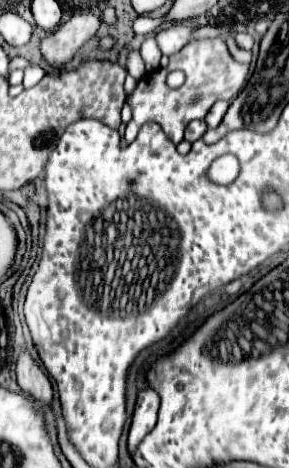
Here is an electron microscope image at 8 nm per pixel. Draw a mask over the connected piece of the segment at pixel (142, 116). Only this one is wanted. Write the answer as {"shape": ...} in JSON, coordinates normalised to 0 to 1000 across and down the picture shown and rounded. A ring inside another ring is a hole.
{"shape":[[[765,79],[744,83],[682,83],[647,92],[619,113],[585,122],[585,139],[571,147],[543,147],[529,156],[509,156],[467,186],[460,199],[446,199],[439,220],[453,224],[460,254],[439,263],[433,276],[433,297],[439,306],[460,306],[488,267],[509,259],[536,259],[564,271],[571,288],[599,306],[633,301],[633,280],[654,259],[668,254],[709,254],[723,233],[737,229],[744,216],[779,212],[806,216],[827,194],[855,182],[855,156],[862,156],[862,135],[827,135],[785,105],[779,88]],[[626,147],[640,152],[647,169],[619,190],[585,190],[571,177],[571,165],[585,152]]]}

